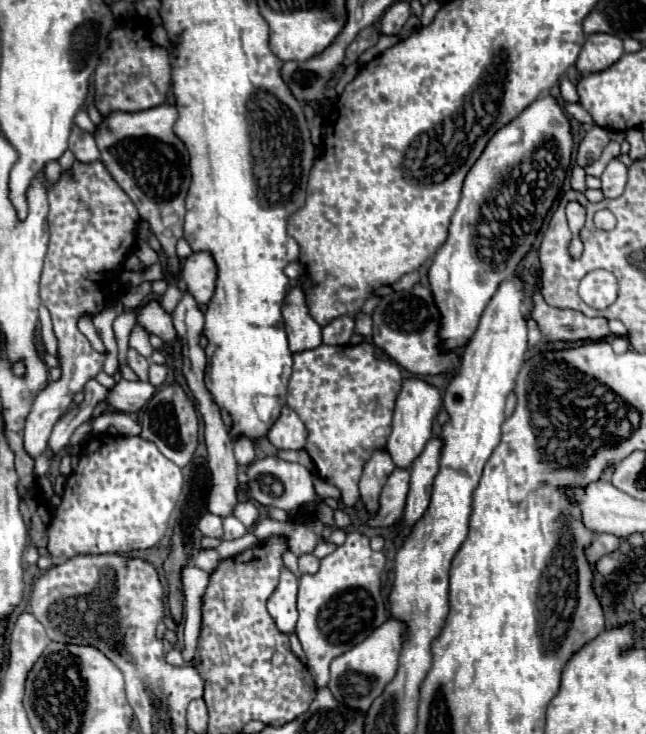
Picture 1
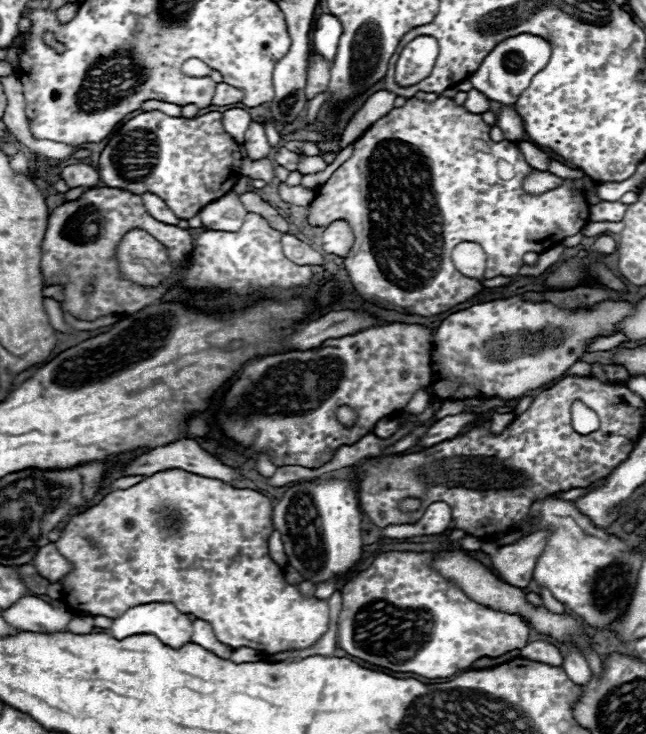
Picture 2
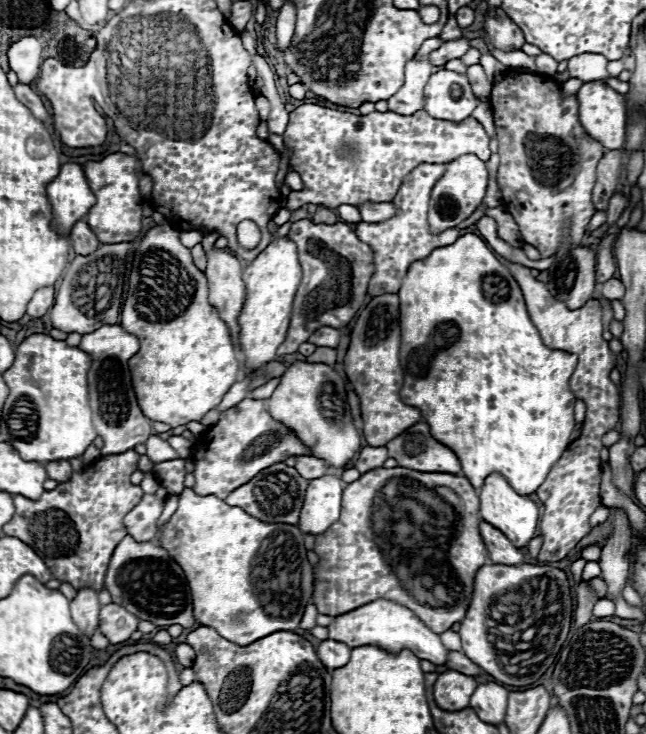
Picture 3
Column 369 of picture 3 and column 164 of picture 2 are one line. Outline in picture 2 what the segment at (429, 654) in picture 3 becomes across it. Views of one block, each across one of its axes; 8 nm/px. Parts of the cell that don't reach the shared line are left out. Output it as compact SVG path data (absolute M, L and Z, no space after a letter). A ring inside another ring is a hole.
M152 602L128 608L122 616L112 620L112 626L104 630L110 636L122 640L134 634L152 634L162 644L180 648L192 642L192 622L174 604Z

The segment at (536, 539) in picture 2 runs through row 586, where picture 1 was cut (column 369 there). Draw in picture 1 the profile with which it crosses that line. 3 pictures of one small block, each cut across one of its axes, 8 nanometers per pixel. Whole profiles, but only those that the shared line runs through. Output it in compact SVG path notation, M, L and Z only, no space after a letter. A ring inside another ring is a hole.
M394 468L394 472L388 476L388 482L380 494L380 512L374 518L368 518L368 524L372 528L388 528L394 526L404 516L406 496L408 496L408 482L410 482L410 470L408 468Z

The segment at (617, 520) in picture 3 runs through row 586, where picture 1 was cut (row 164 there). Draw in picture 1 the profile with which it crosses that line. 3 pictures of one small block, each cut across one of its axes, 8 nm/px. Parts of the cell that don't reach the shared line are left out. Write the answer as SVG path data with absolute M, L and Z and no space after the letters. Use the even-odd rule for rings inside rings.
M616 158L610 160L600 180L602 180L604 198L618 198L626 186L626 166Z

